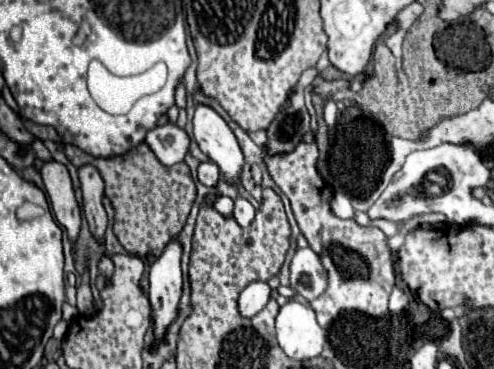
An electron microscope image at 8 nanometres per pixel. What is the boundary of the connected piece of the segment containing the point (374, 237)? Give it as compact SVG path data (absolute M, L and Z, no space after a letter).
M301 141L295 151L283 155L271 155L263 147L265 165L277 187L289 197L293 215L301 233L307 241L319 241L319 259L327 269L327 291L311 301L317 321L323 329L339 329L339 315L343 311L359 311L369 317L383 317L387 313L389 293L395 285L395 271L391 261L391 251L385 243L385 235L377 227L359 227L353 219L337 219L329 209L331 189L325 187L321 175L317 173L319 150L315 142Z

